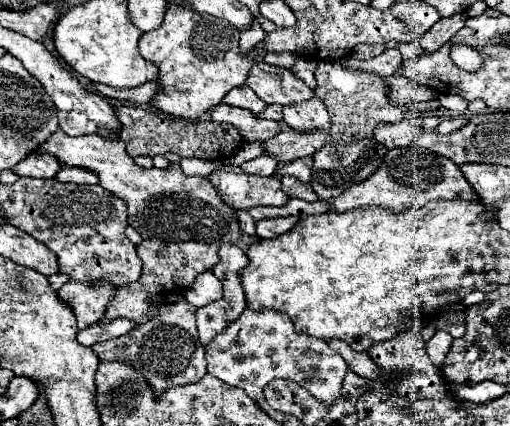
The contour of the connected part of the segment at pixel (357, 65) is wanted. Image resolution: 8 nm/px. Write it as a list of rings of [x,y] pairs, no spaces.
[[[386,49],[384,53],[369,60],[357,60],[352,56],[340,59],[342,67],[361,71],[378,71],[386,77],[394,75],[402,63],[402,55],[398,49]]]

